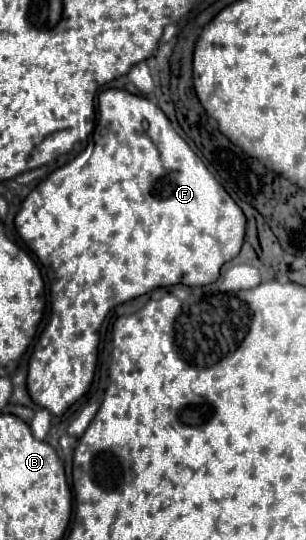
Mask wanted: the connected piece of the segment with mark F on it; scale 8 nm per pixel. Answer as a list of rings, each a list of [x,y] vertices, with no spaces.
[[[106,89],[106,91],[102,91],[102,93],[98,95],[98,127],[94,129],[94,153],[92,153],[92,157],[88,159],[88,163],[86,163],[80,171],[74,171],[70,165],[64,165],[64,167],[56,169],[54,173],[50,173],[50,175],[48,175],[48,177],[46,177],[46,179],[44,179],[44,181],[42,181],[42,183],[28,195],[28,197],[26,197],[26,201],[22,203],[22,209],[20,209],[18,215],[16,215],[16,231],[18,231],[18,235],[24,239],[24,243],[36,253],[36,257],[40,259],[40,263],[46,267],[46,275],[48,275],[48,281],[50,281],[50,305],[52,305],[52,315],[50,315],[50,321],[48,321],[46,329],[42,331],[38,343],[34,345],[34,353],[32,353],[32,357],[30,357],[30,369],[28,369],[28,393],[30,393],[32,401],[38,403],[40,407],[46,407],[46,409],[48,409],[50,413],[54,413],[54,415],[62,415],[70,405],[74,405],[74,403],[76,403],[76,401],[90,389],[90,383],[92,383],[92,379],[94,379],[96,359],[98,359],[98,343],[100,343],[98,331],[100,331],[100,325],[102,325],[102,321],[106,319],[106,315],[108,315],[116,305],[120,305],[120,303],[124,303],[124,301],[130,301],[130,299],[136,299],[136,297],[144,295],[144,293],[150,293],[150,291],[154,291],[154,289],[158,289],[158,287],[170,287],[170,285],[176,285],[176,283],[182,283],[182,285],[188,285],[188,287],[214,283],[214,281],[220,277],[220,269],[222,269],[222,265],[228,263],[232,257],[238,255],[238,251],[240,251],[240,247],[242,247],[242,243],[244,243],[244,229],[246,229],[246,217],[244,217],[242,209],[234,203],[234,199],[226,193],[226,189],[216,181],[216,177],[208,171],[208,167],[196,157],[196,153],[190,149],[190,145],[188,145],[188,143],[186,143],[186,141],[172,129],[168,117],[162,113],[162,109],[160,109],[158,105],[154,105],[154,103],[152,103],[150,99],[146,99],[146,97],[132,95],[132,93],[124,91],[124,89]]]

